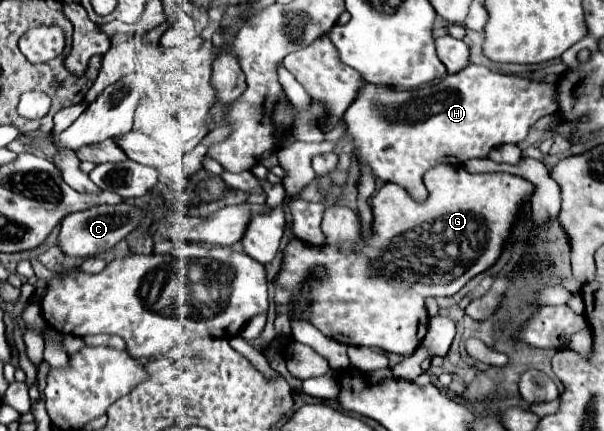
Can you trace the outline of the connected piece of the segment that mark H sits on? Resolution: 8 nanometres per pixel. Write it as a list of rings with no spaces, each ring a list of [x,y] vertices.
[[[470,64],[456,74],[448,74],[438,84],[420,86],[416,90],[392,90],[386,86],[366,84],[352,106],[346,110],[346,134],[354,138],[354,150],[360,160],[370,164],[374,174],[384,182],[404,186],[416,200],[424,200],[422,176],[438,164],[462,164],[472,158],[486,158],[494,146],[518,144],[528,130],[546,114],[556,110],[548,84],[530,82],[526,78],[504,76],[486,66]]]

